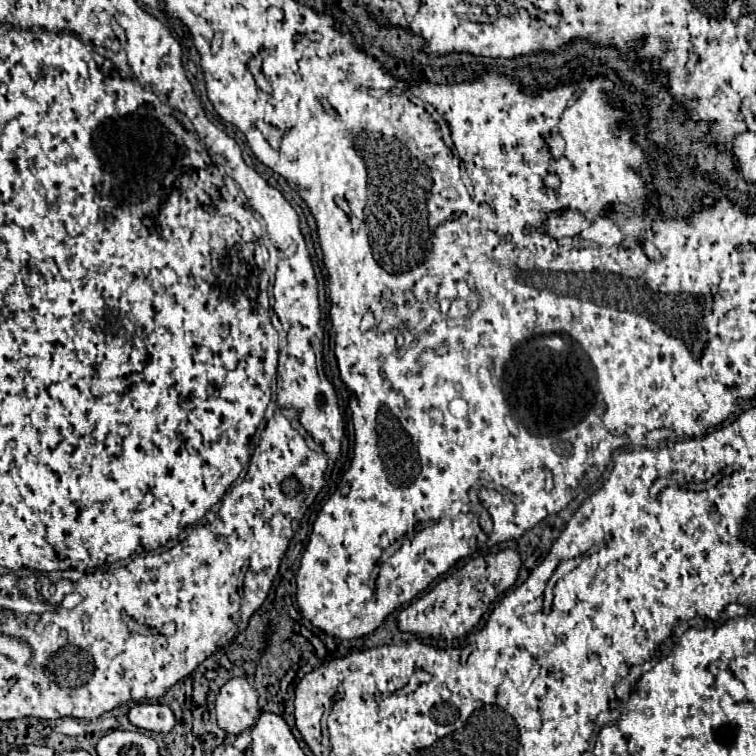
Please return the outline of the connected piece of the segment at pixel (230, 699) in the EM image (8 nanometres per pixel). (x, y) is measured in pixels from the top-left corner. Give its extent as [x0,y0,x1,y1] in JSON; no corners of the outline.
[215,677,257,735]

